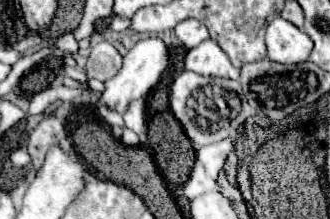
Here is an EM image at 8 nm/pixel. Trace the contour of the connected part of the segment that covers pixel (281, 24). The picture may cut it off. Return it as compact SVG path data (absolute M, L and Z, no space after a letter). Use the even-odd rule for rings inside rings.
M277 16L267 26L267 56L281 64L299 64L309 58L313 50L311 38L295 24Z

